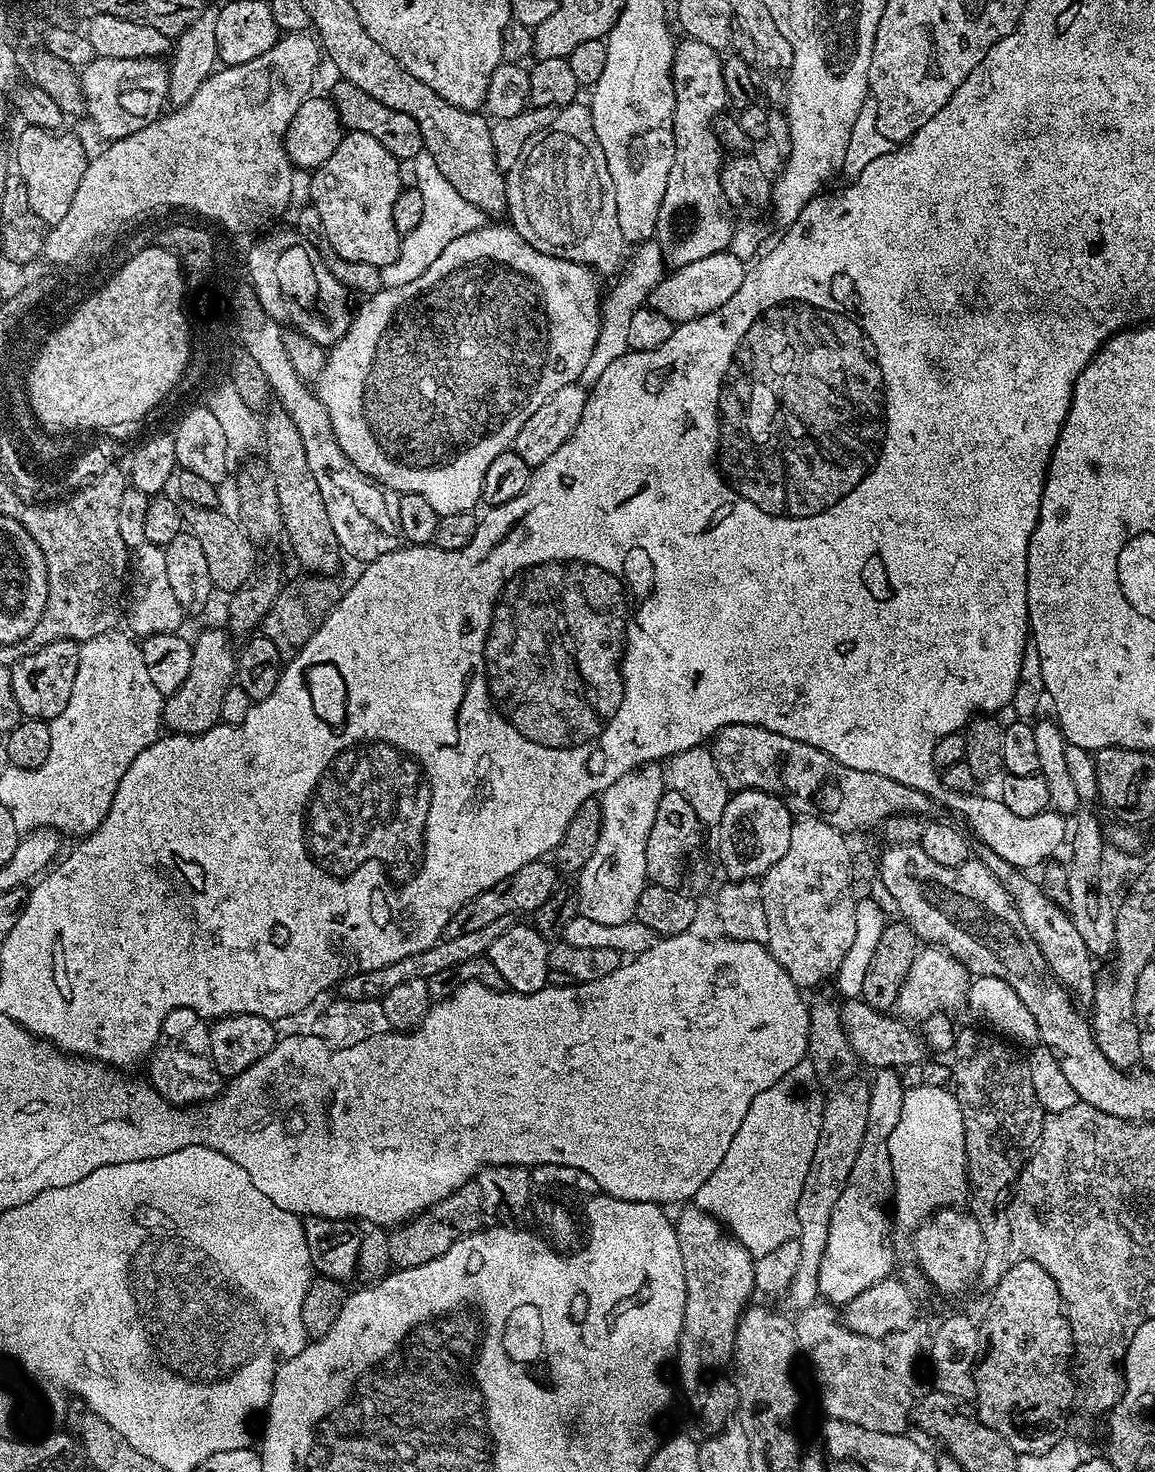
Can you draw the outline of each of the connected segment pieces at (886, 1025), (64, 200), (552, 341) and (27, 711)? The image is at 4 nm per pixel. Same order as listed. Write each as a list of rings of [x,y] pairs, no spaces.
[[[848,998],[843,1003],[838,1008],[840,1025],[844,1027],[844,1035],[847,1036],[850,1046],[856,1052],[857,1061],[864,1063],[865,1060],[872,1070],[882,1068],[903,1070],[912,1063],[921,1064],[926,1060],[925,1043],[912,1034],[907,1028],[909,1025],[903,1019],[891,1020],[890,1017],[884,1016],[888,1014],[872,1008],[859,998]]]
[[[31,126],[21,129],[20,137],[16,140],[16,152],[14,148],[15,171],[26,182],[34,214],[38,214],[46,226],[54,226],[66,218],[66,210],[70,210],[70,202],[74,202],[78,184],[86,174],[89,153],[84,153],[84,144],[78,137],[63,136],[63,131]]]
[[[500,222],[489,223],[470,234],[462,234],[462,238],[454,238],[454,242],[450,242],[450,246],[446,246],[446,250],[442,250],[442,254],[438,254],[438,258],[434,258],[434,262],[430,262],[430,266],[426,266],[426,271],[418,274],[414,282],[406,282],[406,286],[401,288],[383,287],[367,297],[363,301],[365,304],[355,309],[344,336],[327,353],[325,368],[318,383],[318,395],[336,445],[362,474],[399,494],[422,494],[422,498],[426,498],[426,502],[430,502],[440,516],[472,512],[475,504],[481,503],[482,486],[486,470],[490,470],[490,462],[513,447],[516,435],[526,420],[543,403],[554,398],[562,386],[570,386],[580,380],[579,376],[587,370],[592,355],[598,351],[602,296],[596,280],[597,273],[585,264],[542,254],[527,244],[515,228],[503,228]]]
[[[59,640],[21,657],[20,664],[13,663],[10,668],[14,702],[18,702],[21,717],[51,722],[66,710],[66,702],[70,702],[70,690],[74,690],[74,678],[78,674],[80,644],[74,640]]]

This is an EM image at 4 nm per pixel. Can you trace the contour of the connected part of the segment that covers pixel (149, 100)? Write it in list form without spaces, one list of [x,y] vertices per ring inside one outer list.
[[[96,56],[91,62],[79,69],[78,75],[80,78],[80,85],[82,86],[82,94],[84,95],[84,106],[87,119],[92,119],[93,126],[105,136],[105,141],[111,142],[114,140],[121,140],[130,134],[134,134],[138,130],[142,130],[150,122],[160,119],[162,113],[165,111],[166,105],[168,104],[168,67],[169,65],[165,63],[163,59],[153,58],[151,56],[138,58],[137,60],[134,58],[106,58],[105,56]]]

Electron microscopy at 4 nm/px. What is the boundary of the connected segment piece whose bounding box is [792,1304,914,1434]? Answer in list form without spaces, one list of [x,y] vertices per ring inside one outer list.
[[[828,1304],[812,1305],[799,1311],[795,1318],[792,1325],[797,1349],[803,1357],[805,1354],[812,1366],[824,1414],[856,1423],[867,1430],[905,1433],[910,1426],[914,1395],[907,1386],[909,1383],[889,1366],[885,1345],[850,1331],[847,1325],[838,1321],[837,1311]]]

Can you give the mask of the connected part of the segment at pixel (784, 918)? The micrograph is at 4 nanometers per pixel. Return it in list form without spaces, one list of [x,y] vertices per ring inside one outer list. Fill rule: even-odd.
[[[816,816],[797,819],[790,830],[790,846],[786,854],[782,854],[780,861],[759,881],[769,931],[768,953],[801,990],[815,989],[823,985],[820,984],[823,980],[831,981],[854,942],[856,901],[852,899],[850,886],[852,852],[844,840],[847,840],[845,833]]]

